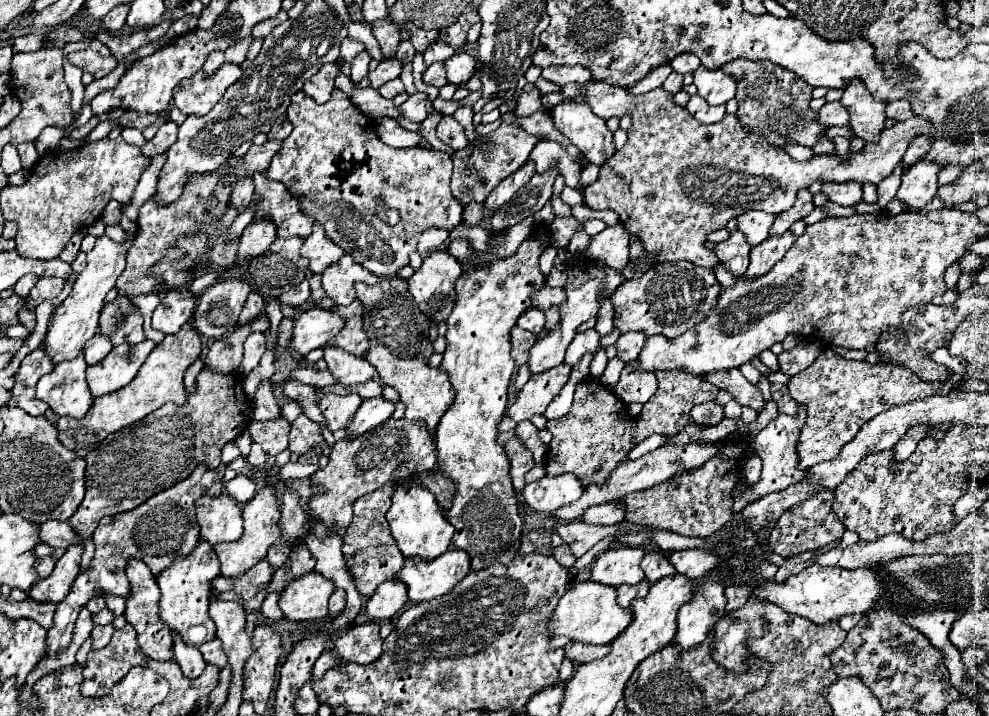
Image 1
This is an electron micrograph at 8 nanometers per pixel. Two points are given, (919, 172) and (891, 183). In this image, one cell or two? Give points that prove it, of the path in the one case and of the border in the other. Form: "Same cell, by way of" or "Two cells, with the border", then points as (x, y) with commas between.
Two cells, with the border (896, 198), (898, 189), (901, 185), (901, 178), (903, 175), (904, 167)

